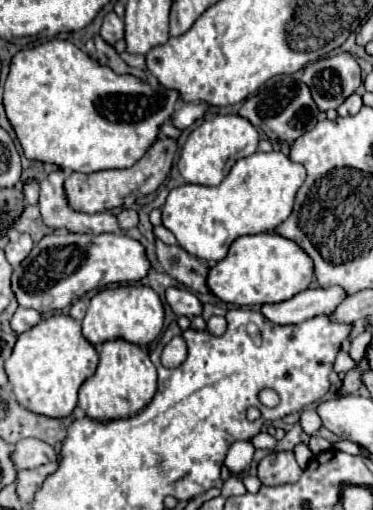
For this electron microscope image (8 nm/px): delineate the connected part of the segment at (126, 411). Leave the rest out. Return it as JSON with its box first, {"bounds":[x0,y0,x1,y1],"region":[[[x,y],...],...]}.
{"bounds":[79,340,157,422],"region":[[[125,340],[105,342],[99,348],[97,372],[79,388],[79,406],[85,416],[97,422],[111,422],[117,418],[131,418],[139,414],[157,392],[157,370],[149,360],[145,348]]]}

